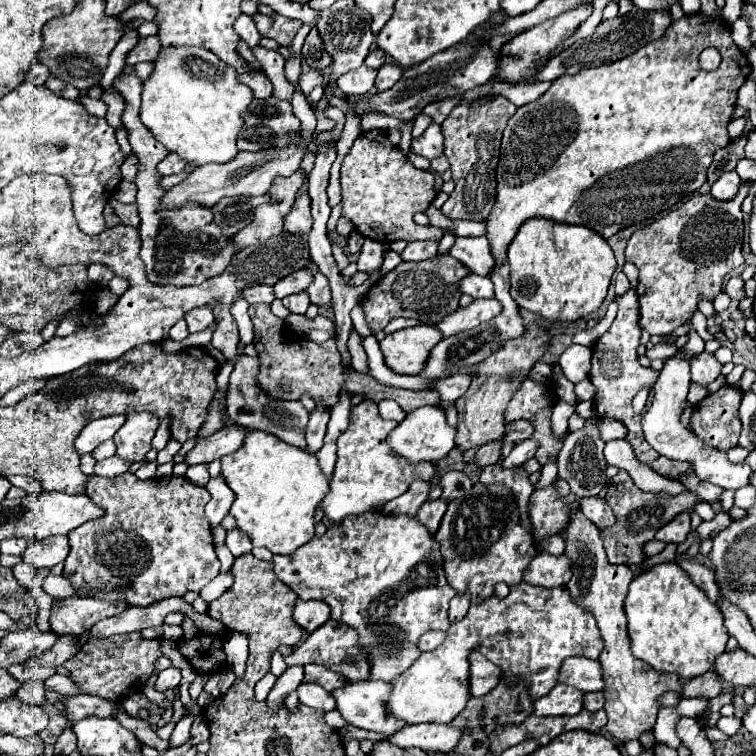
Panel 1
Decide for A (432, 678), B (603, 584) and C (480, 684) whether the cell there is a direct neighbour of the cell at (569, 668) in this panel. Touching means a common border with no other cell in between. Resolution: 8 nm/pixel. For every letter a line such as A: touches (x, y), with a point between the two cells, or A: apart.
A: touches (572, 656)
B: touches (601, 673)
C: apart

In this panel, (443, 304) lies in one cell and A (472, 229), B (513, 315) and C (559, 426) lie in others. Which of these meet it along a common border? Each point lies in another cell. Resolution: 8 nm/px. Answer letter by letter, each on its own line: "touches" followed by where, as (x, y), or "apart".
A: apart
B: apart
C: apart

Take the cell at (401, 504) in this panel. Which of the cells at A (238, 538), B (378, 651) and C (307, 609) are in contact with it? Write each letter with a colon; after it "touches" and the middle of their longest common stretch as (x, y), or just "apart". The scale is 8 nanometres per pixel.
A: apart
B: touches (396, 516)
C: apart

